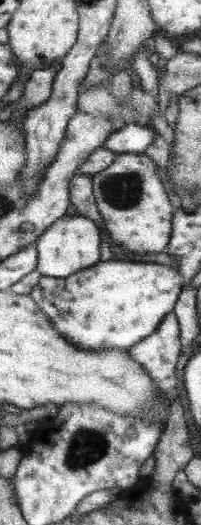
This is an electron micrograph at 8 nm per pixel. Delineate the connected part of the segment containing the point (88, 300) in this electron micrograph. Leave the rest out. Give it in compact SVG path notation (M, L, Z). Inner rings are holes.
M112 258L93 264L92 267L67 278L41 276L30 295L41 306L41 311L49 317L51 324L55 324L54 327L75 347L95 352L127 350L151 335L160 326L161 320L175 307L177 296L182 290L177 273L177 269L159 263L120 261Z

